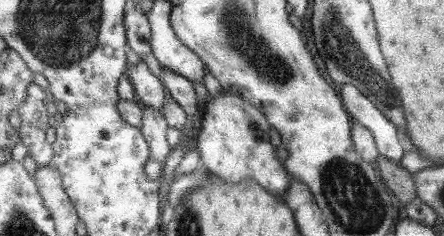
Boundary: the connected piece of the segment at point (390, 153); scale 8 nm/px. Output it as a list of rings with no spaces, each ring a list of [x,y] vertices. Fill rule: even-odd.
[[[343,85],[340,91],[343,103],[346,104],[347,111],[354,116],[355,123],[364,125],[373,134],[379,154],[393,164],[400,165],[405,153],[399,143],[397,126],[355,87]]]

